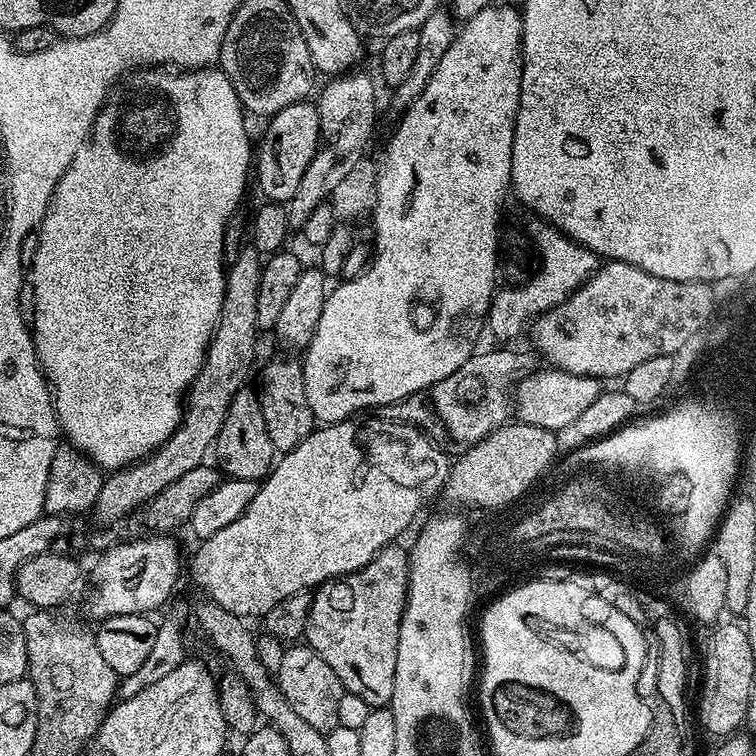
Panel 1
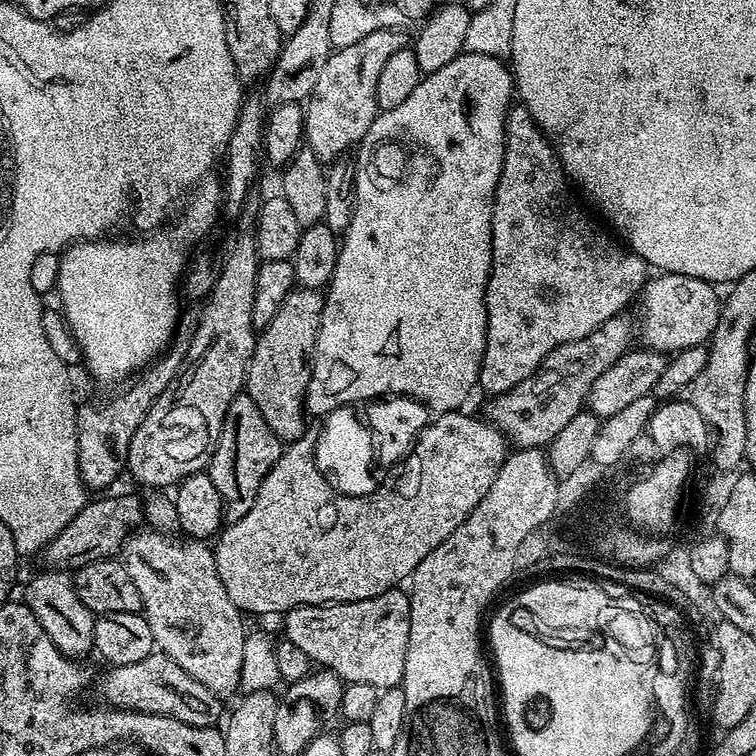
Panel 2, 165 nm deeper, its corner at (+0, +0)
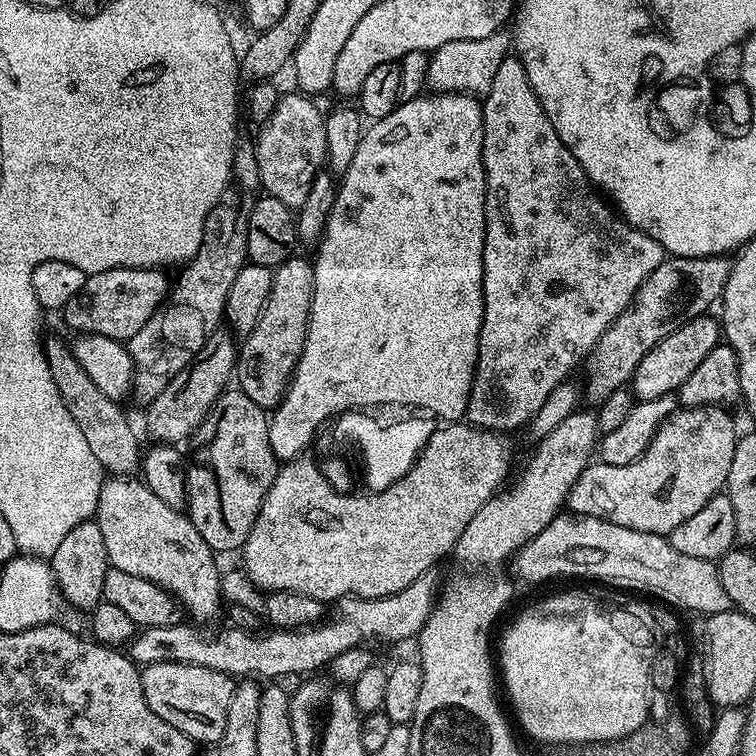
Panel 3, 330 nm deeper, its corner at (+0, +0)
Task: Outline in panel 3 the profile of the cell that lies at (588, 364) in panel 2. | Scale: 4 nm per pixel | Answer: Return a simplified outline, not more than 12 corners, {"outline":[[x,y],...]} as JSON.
{"outline":[[727,255],[665,258],[588,353],[599,406],[723,297]]}

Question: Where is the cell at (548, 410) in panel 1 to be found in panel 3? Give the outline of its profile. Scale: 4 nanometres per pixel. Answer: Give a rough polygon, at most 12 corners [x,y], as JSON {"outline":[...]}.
{"outline":[[689,318],[638,362],[637,401],[675,393],[721,343],[720,321]]}

